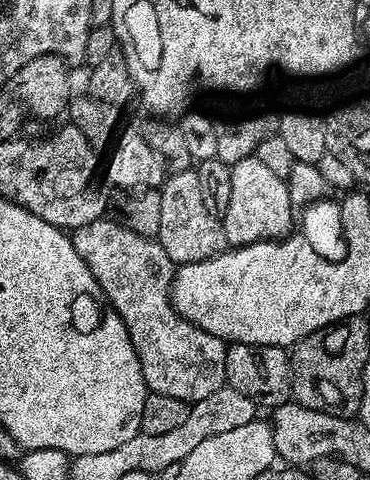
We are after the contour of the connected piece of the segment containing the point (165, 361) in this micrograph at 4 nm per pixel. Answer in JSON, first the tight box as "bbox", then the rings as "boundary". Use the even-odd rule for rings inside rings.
{"bbox":[70,218,228,402],"boundary":[[[101,218],[75,229],[70,239],[74,250],[78,250],[86,266],[90,266],[90,274],[94,274],[98,286],[102,286],[104,296],[112,309],[122,318],[130,334],[130,342],[138,354],[138,362],[142,366],[142,374],[148,383],[149,392],[166,394],[170,398],[189,402],[210,398],[226,384],[224,371],[228,348],[225,341],[186,322],[186,318],[182,318],[182,314],[178,314],[178,310],[172,305],[174,265],[164,247],[160,245],[159,239],[134,234],[134,230],[130,230],[119,219],[108,219]]]}

